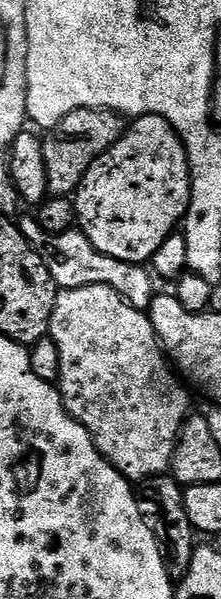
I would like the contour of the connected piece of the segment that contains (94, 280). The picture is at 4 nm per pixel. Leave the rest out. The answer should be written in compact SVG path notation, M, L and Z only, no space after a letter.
M34 215L27 216L24 220L20 219L18 225L19 229L23 231L25 239L31 243L31 247L47 263L47 268L51 271L51 276L60 289L108 284L110 288L121 293L123 299L128 300L134 308L150 309L151 299L155 296L156 281L146 267L138 264L126 264L117 258L109 258L105 254L101 254L81 230L72 230L51 236L49 230L45 230L39 225L38 219Z

